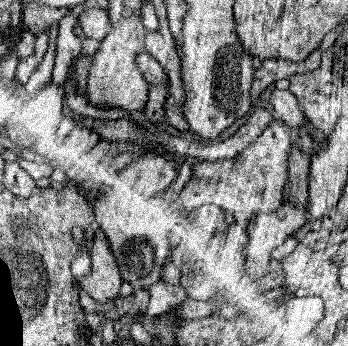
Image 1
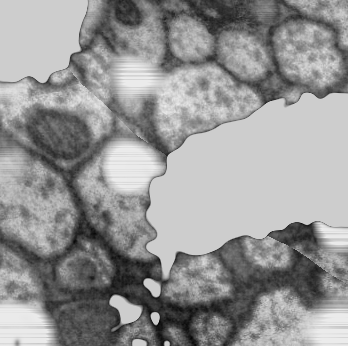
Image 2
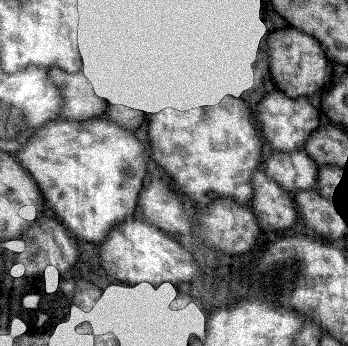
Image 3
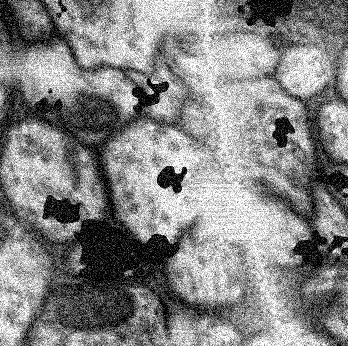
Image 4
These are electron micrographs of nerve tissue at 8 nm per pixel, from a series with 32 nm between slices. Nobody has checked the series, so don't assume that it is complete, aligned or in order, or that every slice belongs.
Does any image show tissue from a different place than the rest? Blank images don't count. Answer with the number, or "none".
1

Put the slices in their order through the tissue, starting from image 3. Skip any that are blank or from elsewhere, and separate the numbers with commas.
3, 4, 2

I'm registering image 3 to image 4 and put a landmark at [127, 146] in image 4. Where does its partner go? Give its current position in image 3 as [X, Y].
[40, 151]

